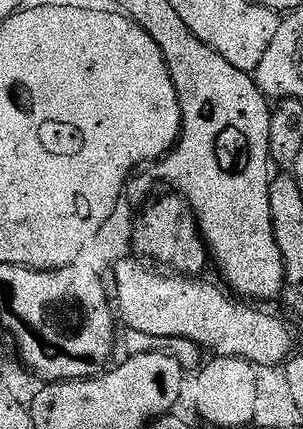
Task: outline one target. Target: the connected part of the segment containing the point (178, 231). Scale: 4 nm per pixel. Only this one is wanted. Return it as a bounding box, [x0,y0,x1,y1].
[132,196,211,275]

